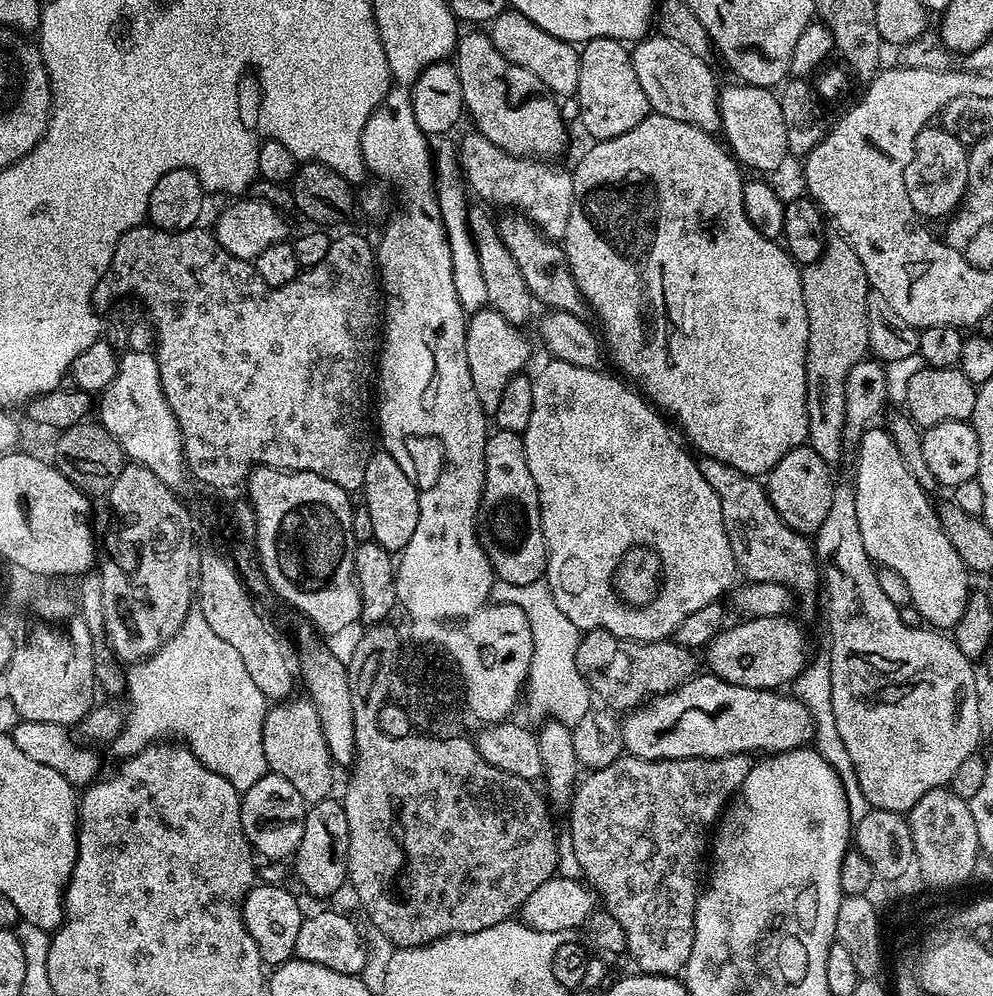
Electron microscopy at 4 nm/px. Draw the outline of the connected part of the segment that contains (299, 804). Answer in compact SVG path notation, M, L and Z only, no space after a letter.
M276 772L258 778L258 782L254 782L254 786L250 786L250 790L246 790L240 798L242 830L253 849L268 860L295 857L296 847L302 842L305 811L302 794L298 794L298 790L294 790L294 786Z

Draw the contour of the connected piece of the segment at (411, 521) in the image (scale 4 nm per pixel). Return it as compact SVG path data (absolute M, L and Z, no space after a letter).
M373 451L370 462L366 462L366 478L362 489L362 505L370 512L373 527L372 540L381 544L386 551L399 554L410 542L418 526L420 494L416 491L415 479L394 462L389 452Z

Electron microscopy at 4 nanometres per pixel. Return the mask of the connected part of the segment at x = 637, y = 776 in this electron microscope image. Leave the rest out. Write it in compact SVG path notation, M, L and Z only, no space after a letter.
M631 754L621 755L619 760L608 764L604 768L598 768L587 773L588 777L579 781L574 795L571 797L572 809L568 812L568 832L572 835L572 856L576 864L585 872L587 883L595 888L602 899L602 904L610 914L618 920L626 934L627 955L632 955L632 960L637 964L639 971L655 976L676 976L683 973L688 965L690 950L694 946L694 914L696 913L696 898L702 891L702 876L700 880L700 867L704 864L704 851L709 851L710 840L704 835L721 819L726 805L739 793L740 784L744 781L744 775L749 770L750 764L743 755L720 756L716 760L643 760L640 756Z

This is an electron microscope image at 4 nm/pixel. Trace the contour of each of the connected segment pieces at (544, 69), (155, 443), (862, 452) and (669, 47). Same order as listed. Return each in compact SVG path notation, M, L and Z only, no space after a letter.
M505 10L496 15L496 19L491 21L490 35L498 54L514 66L522 66L530 70L530 74L538 74L548 91L557 97L571 97L578 86L578 66L580 65L579 51L567 40L554 38L554 34L546 34L542 26L534 26L530 18L526 18L515 10Z
M128 350L119 357L116 373L98 396L98 422L120 444L131 463L146 466L166 487L180 490L190 473L184 458L184 438L162 394L155 355L148 350Z
M869 427L861 438L861 444L855 453L856 505L858 506L858 530L862 530L862 546L866 546L866 554L877 565L893 568L902 574L902 582L910 586L911 604L922 614L925 625L936 630L955 629L958 618L962 618L962 610L966 610L966 602L970 595L968 579L970 573L964 567L962 558L958 558L958 550L950 544L946 536L937 509L932 508L929 493L925 492L914 475L906 470L902 455L887 427Z
M649 34L631 45L634 74L646 90L649 109L655 115L678 118L713 134L721 131L718 85L716 76L708 69L708 60L698 58L678 42L659 34Z

